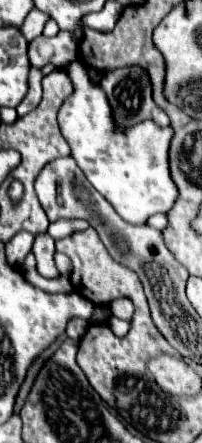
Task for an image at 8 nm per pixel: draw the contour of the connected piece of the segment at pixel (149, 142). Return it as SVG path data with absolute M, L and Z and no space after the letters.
M74 60L66 68L72 84L74 94L68 96L58 112L58 124L62 128L64 138L68 140L72 148L72 158L78 162L90 184L104 196L108 202L116 208L116 212L130 224L144 224L148 216L158 212L168 212L176 200L176 186L168 174L168 142L172 138L170 128L158 128L152 120L142 122L138 126L128 128L128 132L116 132L112 126L112 116L108 110L108 100L104 98L104 92L96 84L90 82L88 70L80 60Z

